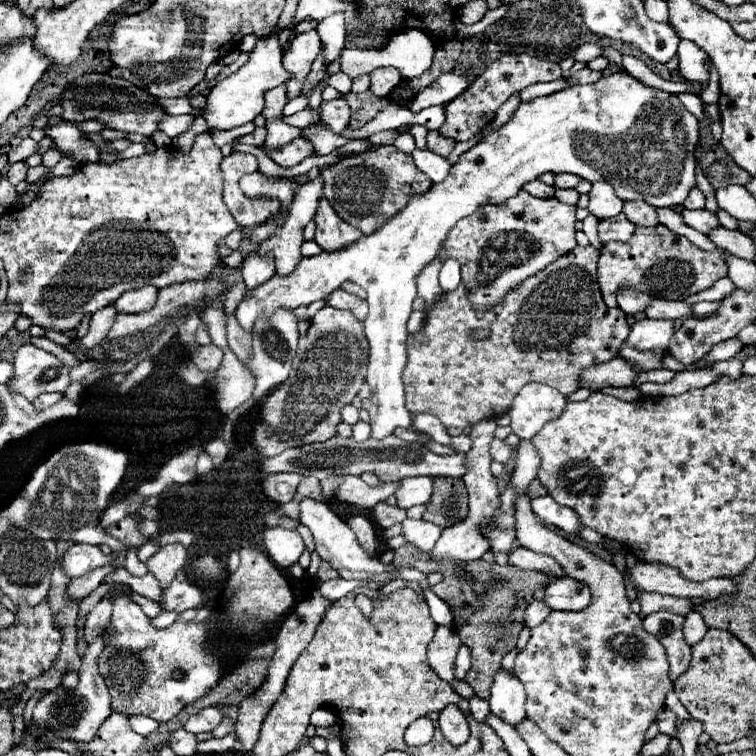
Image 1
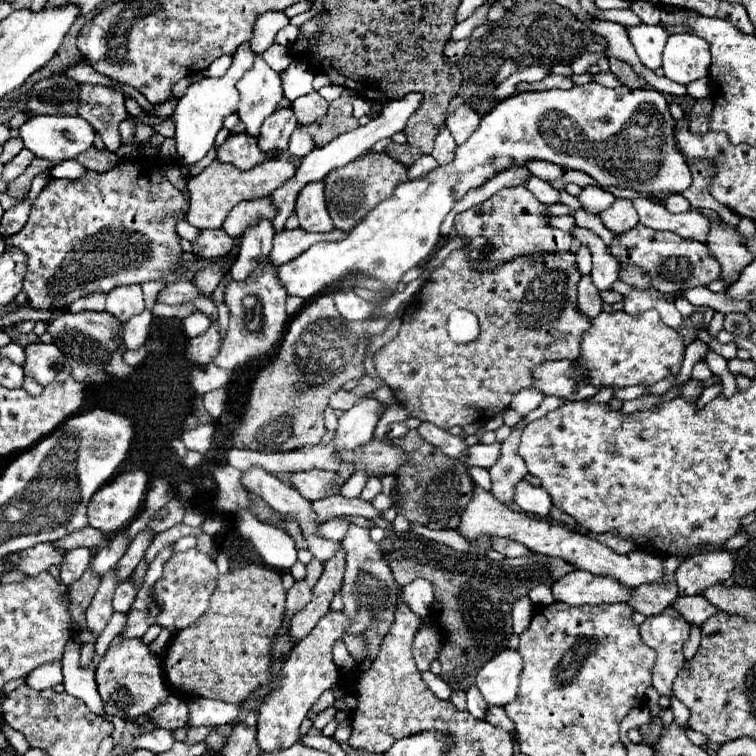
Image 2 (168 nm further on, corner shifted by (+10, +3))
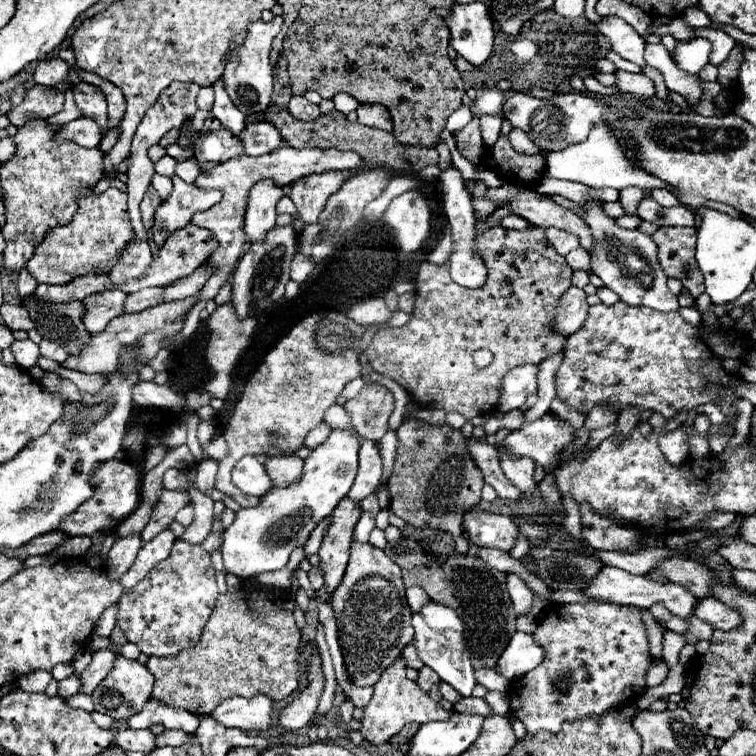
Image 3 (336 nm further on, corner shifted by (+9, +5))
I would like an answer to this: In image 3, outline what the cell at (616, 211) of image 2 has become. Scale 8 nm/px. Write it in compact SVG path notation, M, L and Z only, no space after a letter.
M627 187L621 191L621 197L619 197L619 203L623 205L623 209L627 211L627 215L635 215L637 213L637 205L639 201L645 197L645 193L641 189L633 189L633 187Z

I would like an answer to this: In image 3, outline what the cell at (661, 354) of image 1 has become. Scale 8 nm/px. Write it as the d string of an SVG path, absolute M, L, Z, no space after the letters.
M623 301L607 307L603 303L589 309L589 317L579 331L567 337L565 357L555 375L557 397L571 405L571 409L589 413L595 405L609 405L611 411L625 409L629 405L641 411L661 413L665 421L671 421L679 411L693 411L705 403L715 403L727 417L725 435L733 435L737 409L733 403L739 399L735 387L741 381L741 367L745 365L747 335L737 327L711 329L707 325L689 325L679 313L661 313L649 307L629 307Z

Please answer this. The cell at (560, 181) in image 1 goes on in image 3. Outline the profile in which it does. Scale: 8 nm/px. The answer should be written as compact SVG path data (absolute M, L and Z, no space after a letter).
M511 129L509 141L511 141L511 145L513 145L519 153L529 155L529 153L537 153L537 151L539 151L539 149L535 147L535 143L529 141L529 137L525 135L525 131L521 131L521 129Z

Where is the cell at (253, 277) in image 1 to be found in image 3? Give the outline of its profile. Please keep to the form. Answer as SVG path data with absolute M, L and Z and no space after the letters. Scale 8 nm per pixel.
M271 179L259 181L249 191L249 201L245 209L245 233L249 241L261 241L269 229L275 225L275 205L285 197L283 187L275 185Z

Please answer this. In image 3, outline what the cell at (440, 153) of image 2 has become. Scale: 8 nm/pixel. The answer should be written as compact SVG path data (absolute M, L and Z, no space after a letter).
M451 165L451 169L447 169L447 171L443 171L439 181L441 181L443 193L445 193L443 203L445 203L445 215L447 215L449 225L451 225L451 241L453 241L453 251L451 251L451 261L449 261L451 263L451 267L449 267L451 279L461 287L479 289L487 281L487 269L485 269L485 263L481 261L481 255L477 253L477 249L473 245L475 235L477 235L477 229L475 229L477 221L475 221L475 215L471 209L469 193L465 189L465 181L455 165Z

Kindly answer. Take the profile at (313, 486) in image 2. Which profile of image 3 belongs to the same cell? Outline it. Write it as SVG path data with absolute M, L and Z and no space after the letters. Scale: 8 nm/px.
M281 455L281 457L265 457L265 471L269 473L269 479L273 485L291 485L297 481L303 473L303 459L297 455Z

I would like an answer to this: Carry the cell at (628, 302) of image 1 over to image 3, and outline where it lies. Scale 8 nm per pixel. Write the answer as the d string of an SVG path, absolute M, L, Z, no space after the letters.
M525 191L507 201L507 207L513 215L529 221L535 227L559 227L569 233L575 233L581 239L581 247L591 251L593 237L591 229L569 209L551 201L551 197L539 197L535 191Z

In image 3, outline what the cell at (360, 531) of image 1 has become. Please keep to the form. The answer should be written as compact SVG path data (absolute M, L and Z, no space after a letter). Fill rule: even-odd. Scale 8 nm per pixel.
M353 541L347 571L341 585L333 591L329 605L337 619L339 645L349 679L357 687L377 683L381 673L401 657L403 647L413 641L411 609L407 605L401 569L385 555L385 551L369 543ZM369 577L383 577L389 583L365 583Z

